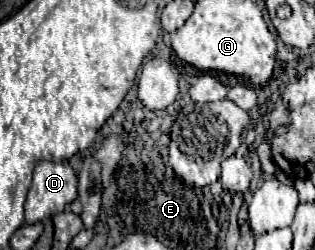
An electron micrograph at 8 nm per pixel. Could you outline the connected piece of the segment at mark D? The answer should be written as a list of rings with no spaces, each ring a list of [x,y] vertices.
[[[38,162],[24,206],[26,222],[34,224],[48,216],[60,214],[66,204],[76,200],[76,188],[78,178],[68,162]]]

